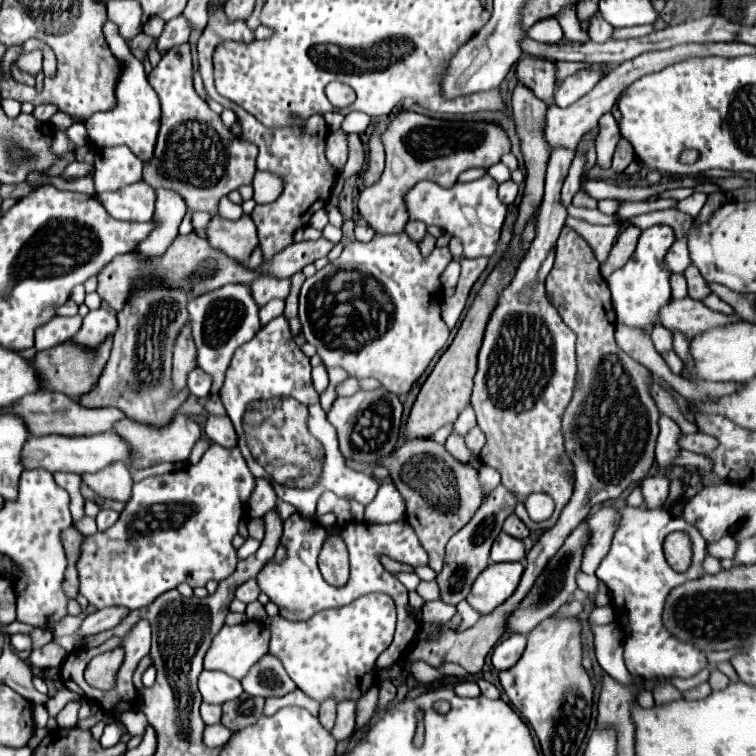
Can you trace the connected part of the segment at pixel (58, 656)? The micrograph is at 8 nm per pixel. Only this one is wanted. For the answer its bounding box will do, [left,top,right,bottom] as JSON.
[30,642,68,668]

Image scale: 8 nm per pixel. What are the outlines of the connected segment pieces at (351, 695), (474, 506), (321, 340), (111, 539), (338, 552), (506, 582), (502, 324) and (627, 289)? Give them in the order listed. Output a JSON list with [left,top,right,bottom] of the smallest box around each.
[[266,594,396,702],[374,438,482,572],[300,232,450,394],[78,444,254,610],[318,524,349,587],[468,562,524,616],[470,148,576,528],[606,224,674,328]]

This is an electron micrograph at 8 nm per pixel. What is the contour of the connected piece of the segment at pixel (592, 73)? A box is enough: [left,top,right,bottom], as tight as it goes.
[554,68,606,108]

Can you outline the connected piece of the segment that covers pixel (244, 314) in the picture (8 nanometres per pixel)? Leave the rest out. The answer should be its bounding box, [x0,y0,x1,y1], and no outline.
[188,284,260,394]

